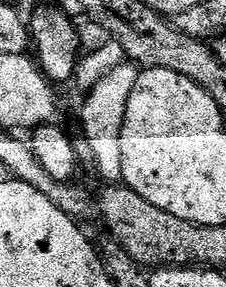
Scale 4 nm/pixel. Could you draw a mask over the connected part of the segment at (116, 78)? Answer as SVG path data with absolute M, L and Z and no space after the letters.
M122 64L117 66L109 74L103 76L83 98L85 107L81 110L80 133L87 140L87 144L91 144L92 165L97 166L98 172L105 177L104 181L109 184L121 182L123 147L120 146L119 140L125 119L127 100L135 88L138 73L136 65Z

